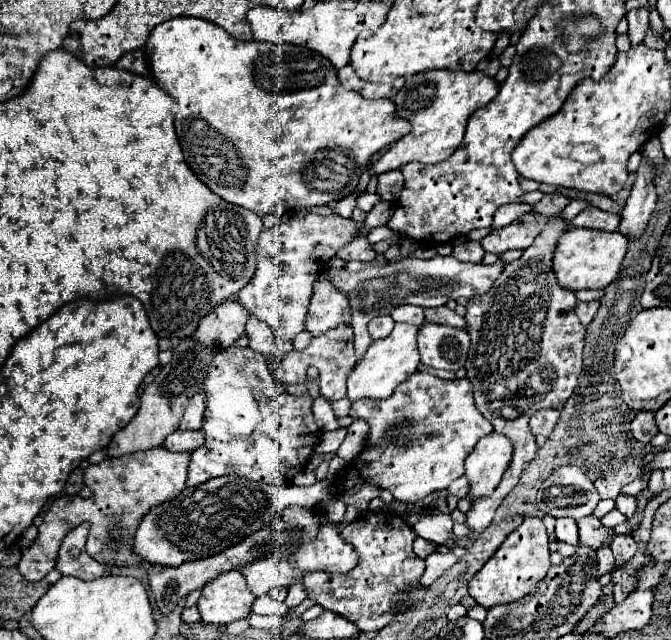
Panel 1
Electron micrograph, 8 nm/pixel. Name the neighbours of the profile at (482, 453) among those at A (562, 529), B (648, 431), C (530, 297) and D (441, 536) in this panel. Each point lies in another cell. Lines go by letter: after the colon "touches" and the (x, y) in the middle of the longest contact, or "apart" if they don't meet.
A: apart
B: apart
C: touches (506, 469)
D: apart

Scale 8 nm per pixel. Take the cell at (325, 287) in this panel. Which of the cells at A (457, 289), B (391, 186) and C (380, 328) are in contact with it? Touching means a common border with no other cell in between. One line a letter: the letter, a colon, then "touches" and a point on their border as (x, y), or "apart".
A: touches (346, 294)
B: apart
C: apart

